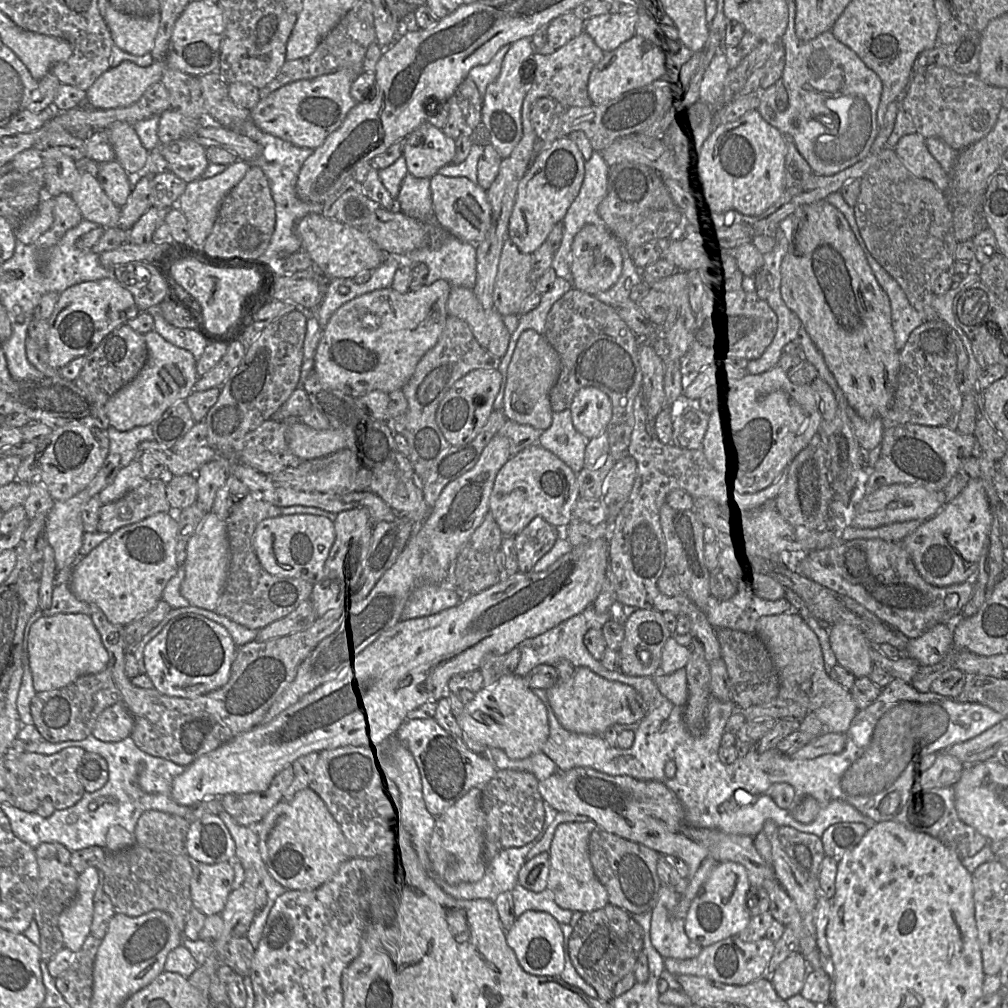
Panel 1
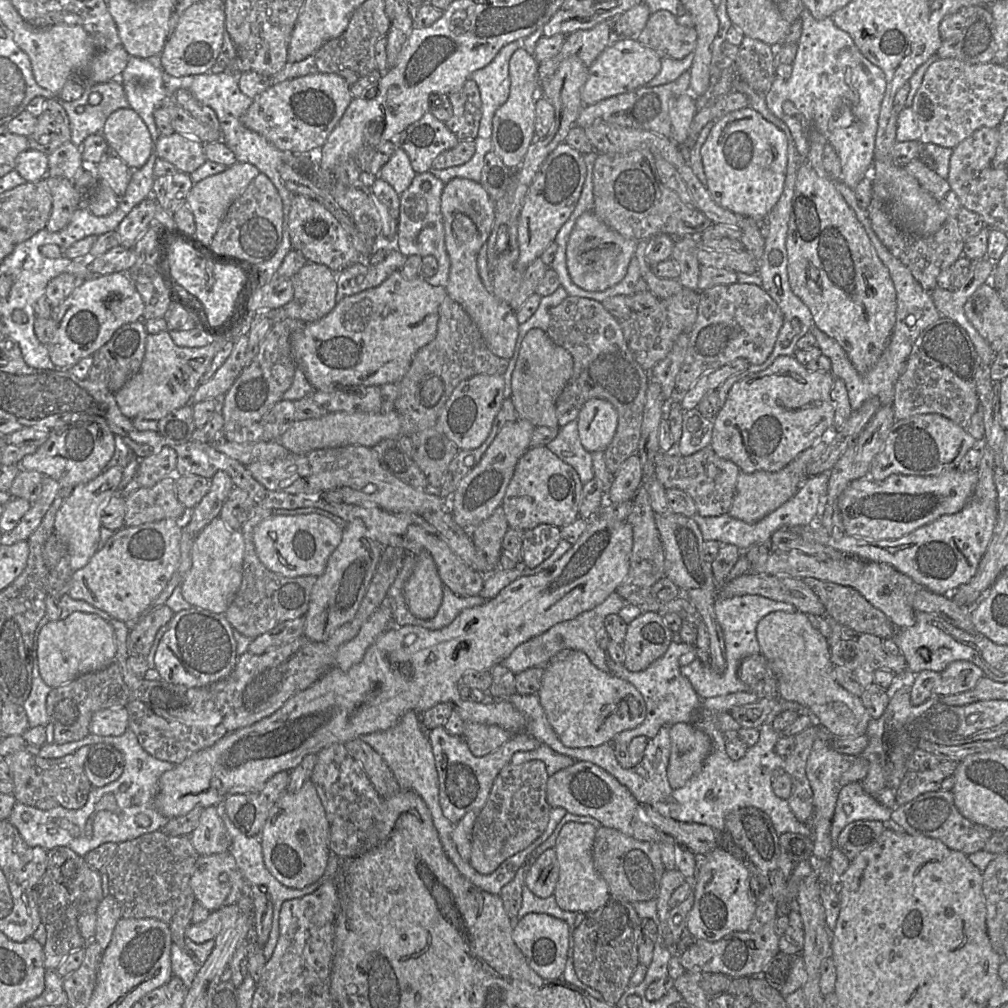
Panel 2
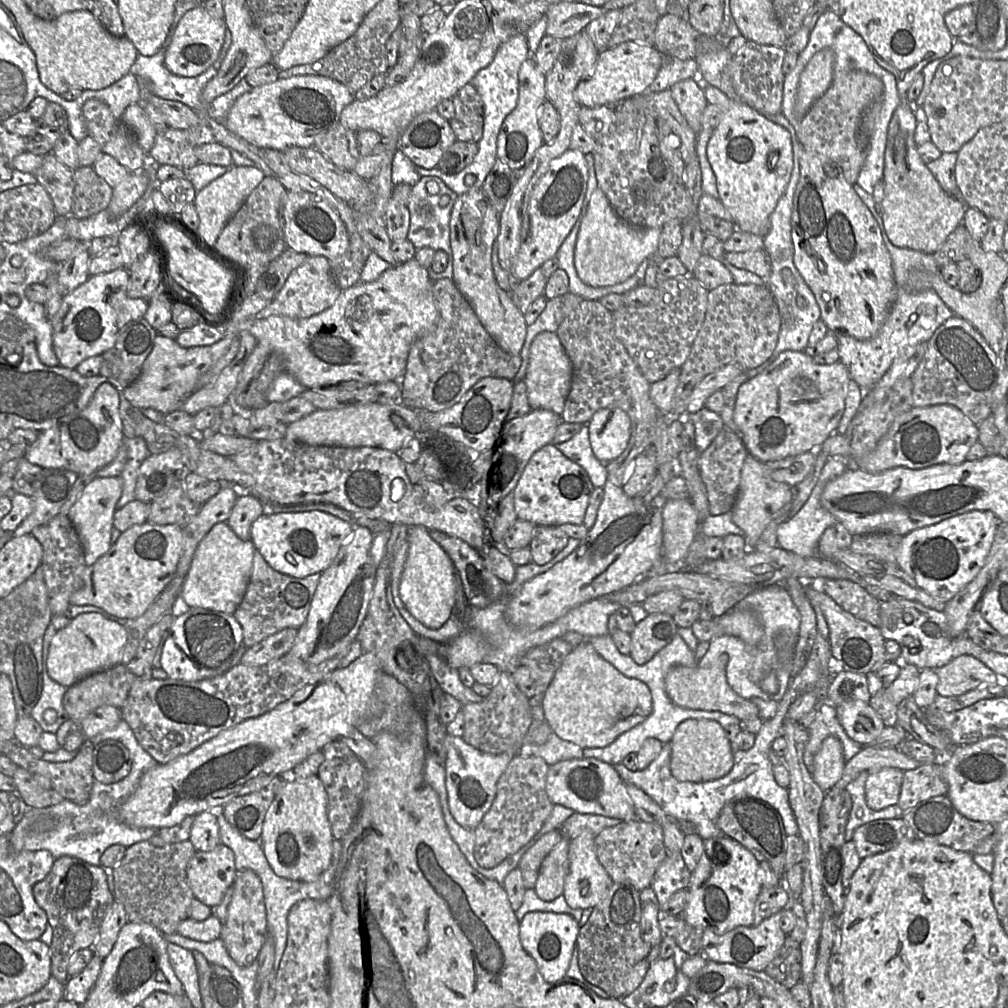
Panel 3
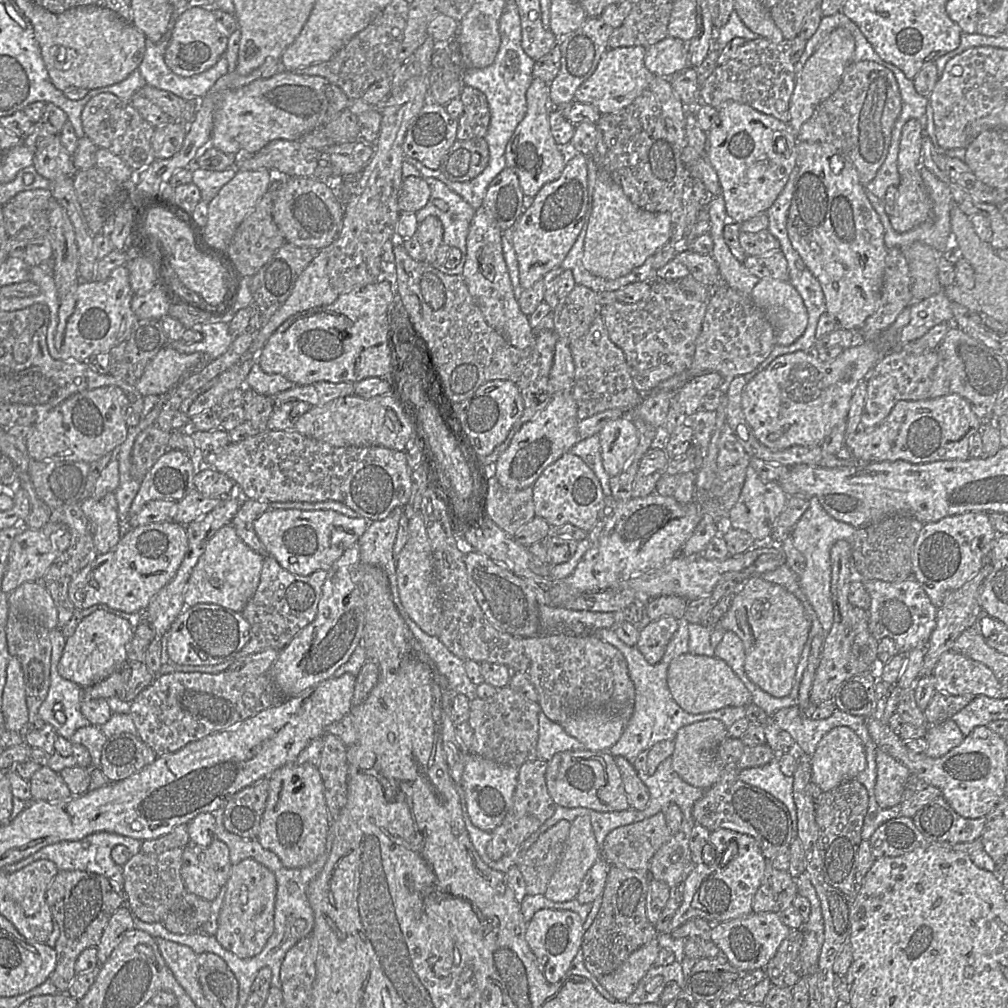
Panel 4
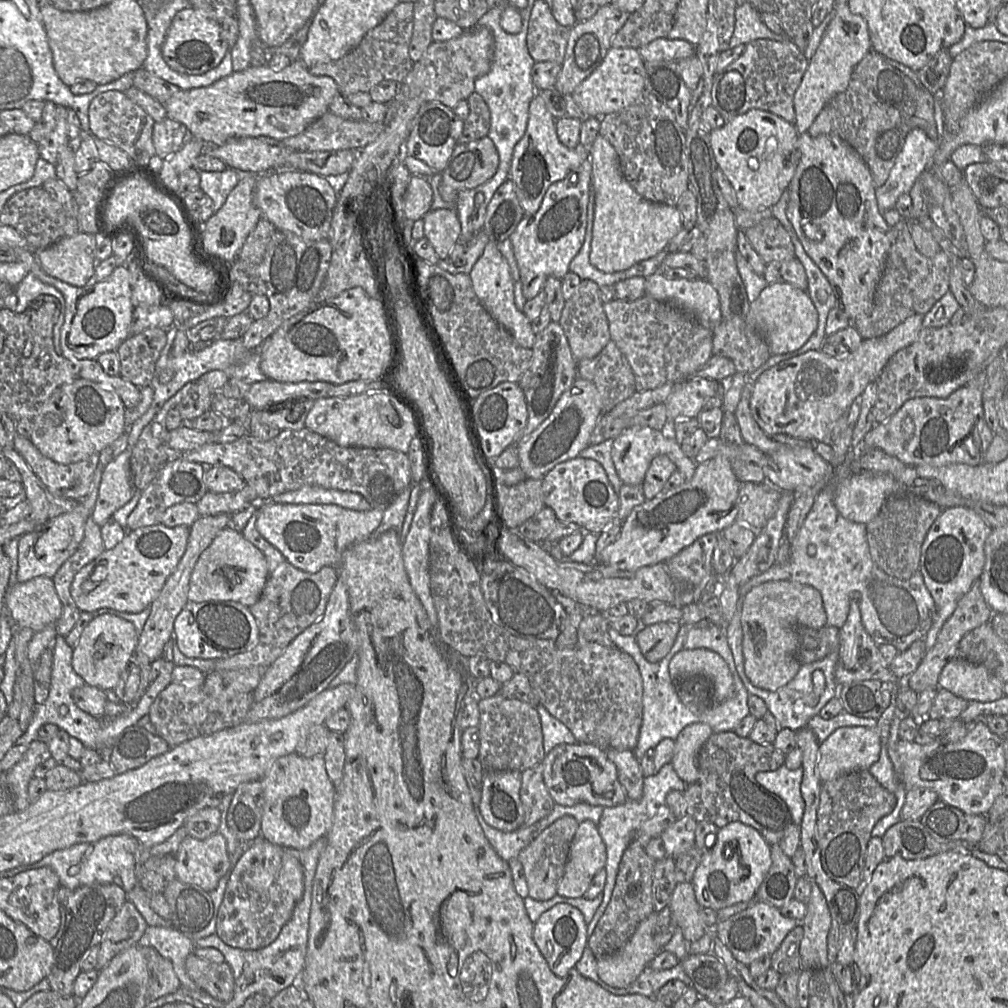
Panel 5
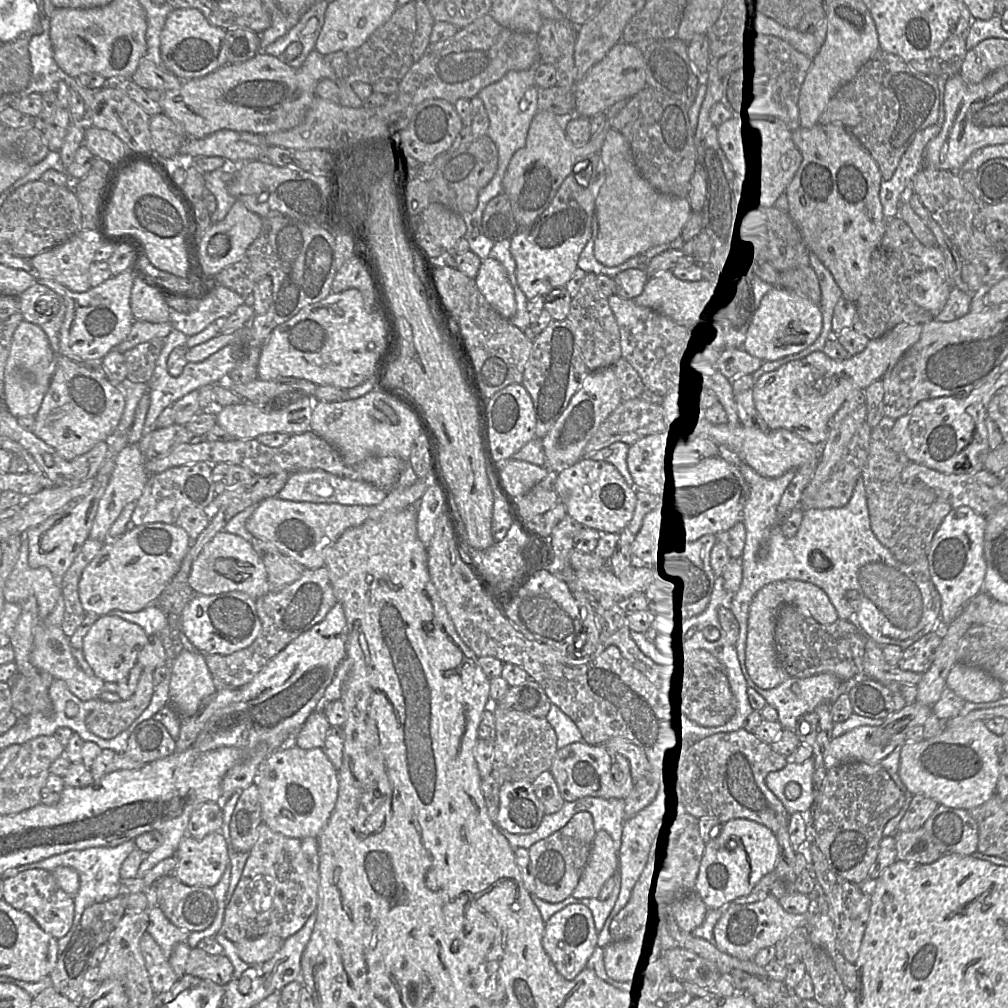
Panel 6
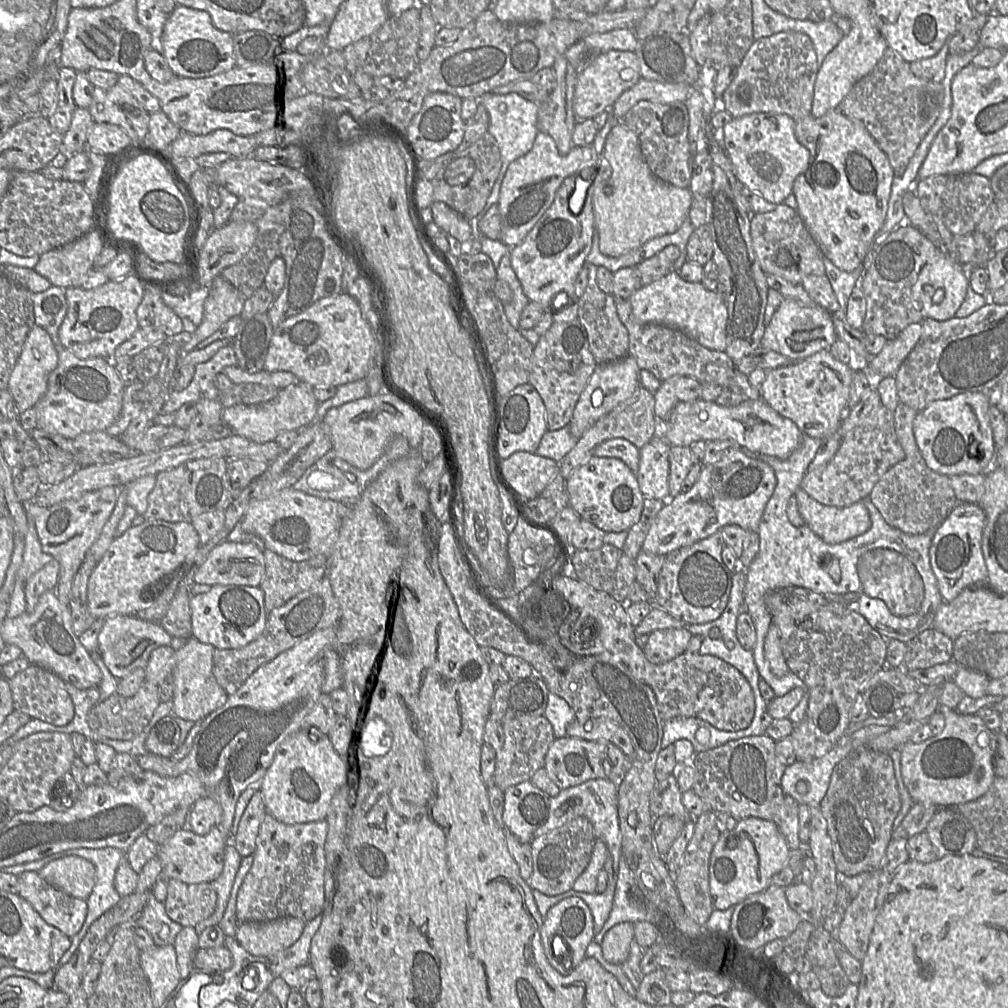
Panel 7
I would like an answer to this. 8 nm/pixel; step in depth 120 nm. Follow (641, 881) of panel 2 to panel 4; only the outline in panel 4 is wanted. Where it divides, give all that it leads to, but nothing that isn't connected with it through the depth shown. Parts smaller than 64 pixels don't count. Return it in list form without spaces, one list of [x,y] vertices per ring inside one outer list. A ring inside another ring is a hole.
[[[659,812],[640,822],[620,826],[612,830],[600,847],[600,856],[611,866],[623,866],[631,870],[649,872],[650,862],[654,854],[669,841],[671,836],[665,814]]]

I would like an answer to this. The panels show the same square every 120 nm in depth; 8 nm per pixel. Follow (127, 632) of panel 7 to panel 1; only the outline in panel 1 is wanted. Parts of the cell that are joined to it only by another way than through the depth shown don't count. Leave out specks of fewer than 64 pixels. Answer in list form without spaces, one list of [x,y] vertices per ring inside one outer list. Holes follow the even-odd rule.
[[[82,613],[42,616],[30,627],[27,650],[36,692],[62,688],[80,676],[107,668],[109,656],[91,617]]]

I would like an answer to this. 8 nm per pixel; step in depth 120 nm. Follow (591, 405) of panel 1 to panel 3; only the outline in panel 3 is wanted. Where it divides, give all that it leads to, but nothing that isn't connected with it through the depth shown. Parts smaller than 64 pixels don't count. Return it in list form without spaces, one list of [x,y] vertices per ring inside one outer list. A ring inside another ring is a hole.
[[[620,408],[598,410],[587,426],[593,453],[603,464],[616,459],[626,449],[631,435],[631,421]]]

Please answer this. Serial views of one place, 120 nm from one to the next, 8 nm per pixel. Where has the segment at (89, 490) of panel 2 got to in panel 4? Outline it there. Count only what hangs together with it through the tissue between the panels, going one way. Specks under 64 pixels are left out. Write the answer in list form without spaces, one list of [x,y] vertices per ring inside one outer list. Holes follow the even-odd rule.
[[[115,492],[106,494],[100,500],[87,497],[80,502],[80,506],[91,524],[98,554],[107,553],[121,539]]]

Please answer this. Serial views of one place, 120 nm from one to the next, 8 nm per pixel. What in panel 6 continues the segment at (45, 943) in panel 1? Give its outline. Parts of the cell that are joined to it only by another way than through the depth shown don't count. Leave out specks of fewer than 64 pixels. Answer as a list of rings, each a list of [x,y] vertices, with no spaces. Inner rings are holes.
[[[119,894],[113,899],[95,903],[85,908],[79,926],[73,933],[65,950],[59,954],[57,964],[50,974],[52,988],[76,1004],[82,1002],[84,997],[81,991],[81,983],[89,967],[88,961],[99,946],[107,943],[125,913],[126,895],[123,894]]]

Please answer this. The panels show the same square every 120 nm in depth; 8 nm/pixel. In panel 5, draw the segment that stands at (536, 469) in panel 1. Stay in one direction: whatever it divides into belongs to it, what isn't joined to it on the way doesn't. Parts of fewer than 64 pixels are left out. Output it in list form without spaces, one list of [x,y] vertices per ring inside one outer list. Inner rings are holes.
[[[576,457],[557,464],[542,478],[545,507],[551,508],[561,522],[578,524],[585,532],[600,534],[618,513],[619,496],[602,465],[592,459]]]

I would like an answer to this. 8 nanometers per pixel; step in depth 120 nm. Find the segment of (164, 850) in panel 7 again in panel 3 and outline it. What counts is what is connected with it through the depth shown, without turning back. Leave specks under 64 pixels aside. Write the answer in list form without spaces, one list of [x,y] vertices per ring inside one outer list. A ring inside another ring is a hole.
[[[222,843],[211,851],[196,851],[187,865],[187,882],[194,897],[211,908],[221,903],[237,874],[234,853]]]

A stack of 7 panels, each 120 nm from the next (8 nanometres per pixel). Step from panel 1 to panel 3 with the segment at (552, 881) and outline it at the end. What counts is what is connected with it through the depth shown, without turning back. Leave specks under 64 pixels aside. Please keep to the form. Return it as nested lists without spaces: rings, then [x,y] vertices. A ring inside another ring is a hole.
[[[589,829],[570,840],[568,850],[569,869],[565,878],[563,897],[573,909],[594,908],[605,897],[612,886],[612,879],[599,862],[594,841],[595,835]]]

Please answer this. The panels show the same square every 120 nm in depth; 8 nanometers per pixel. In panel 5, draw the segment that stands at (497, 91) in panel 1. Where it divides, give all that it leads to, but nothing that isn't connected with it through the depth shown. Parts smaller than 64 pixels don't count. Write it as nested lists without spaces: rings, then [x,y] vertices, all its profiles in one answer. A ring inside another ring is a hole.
[[[537,92],[529,105],[526,131],[514,147],[509,171],[509,178],[516,186],[517,197],[525,215],[537,212],[550,185],[564,179],[584,160],[590,159],[590,148],[581,144],[575,148],[568,148],[560,142],[555,122],[556,119],[547,109],[541,94]]]

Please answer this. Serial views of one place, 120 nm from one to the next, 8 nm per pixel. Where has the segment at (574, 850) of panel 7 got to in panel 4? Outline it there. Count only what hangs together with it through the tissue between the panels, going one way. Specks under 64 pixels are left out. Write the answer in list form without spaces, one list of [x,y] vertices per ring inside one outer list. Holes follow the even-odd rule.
[[[560,820],[542,833],[530,846],[518,867],[525,879],[527,895],[543,895],[563,854],[571,822]]]

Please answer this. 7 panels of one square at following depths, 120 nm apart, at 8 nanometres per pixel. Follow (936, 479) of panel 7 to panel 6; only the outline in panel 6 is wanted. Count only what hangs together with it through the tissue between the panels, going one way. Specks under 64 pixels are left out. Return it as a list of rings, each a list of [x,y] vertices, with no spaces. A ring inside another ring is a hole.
[[[885,417],[880,425],[872,428],[868,457],[861,476],[873,533],[897,561],[911,564],[927,556],[933,536],[952,506],[931,489],[915,488],[902,482],[901,472],[911,461],[892,443],[889,428],[893,422]]]

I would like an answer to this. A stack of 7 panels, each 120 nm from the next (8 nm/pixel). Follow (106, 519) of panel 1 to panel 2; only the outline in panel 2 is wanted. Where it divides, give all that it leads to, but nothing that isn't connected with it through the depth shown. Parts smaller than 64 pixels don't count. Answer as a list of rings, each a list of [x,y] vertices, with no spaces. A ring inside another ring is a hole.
[[[168,476],[153,487],[139,488],[125,499],[124,527],[172,518],[183,520],[189,511],[178,500],[175,479]]]

